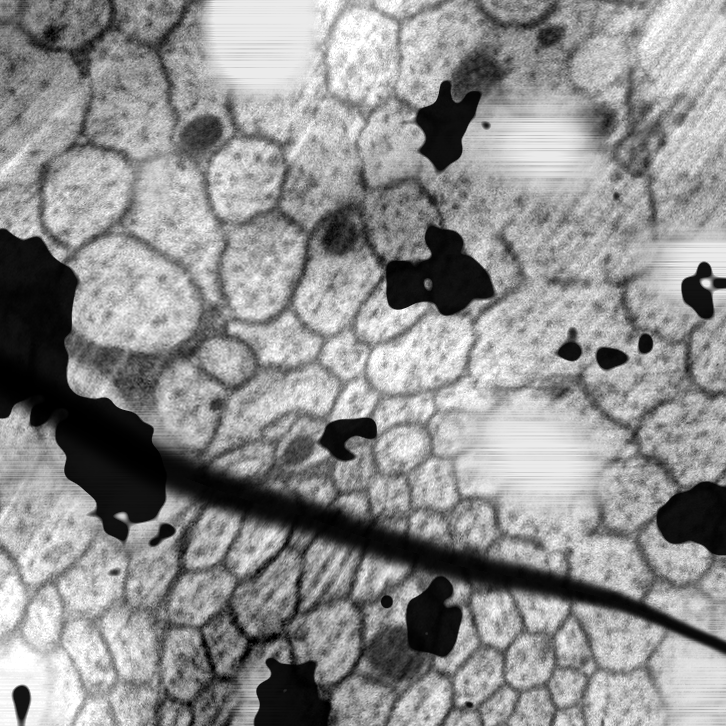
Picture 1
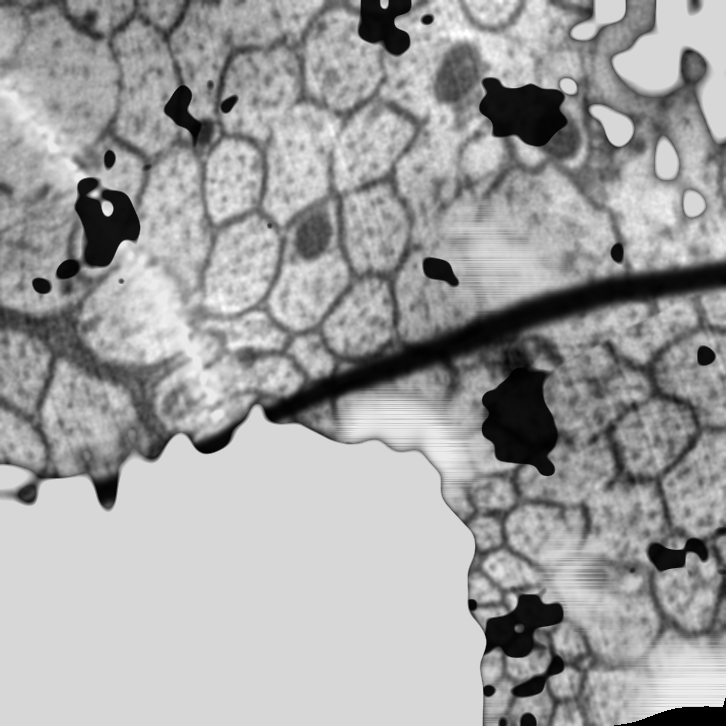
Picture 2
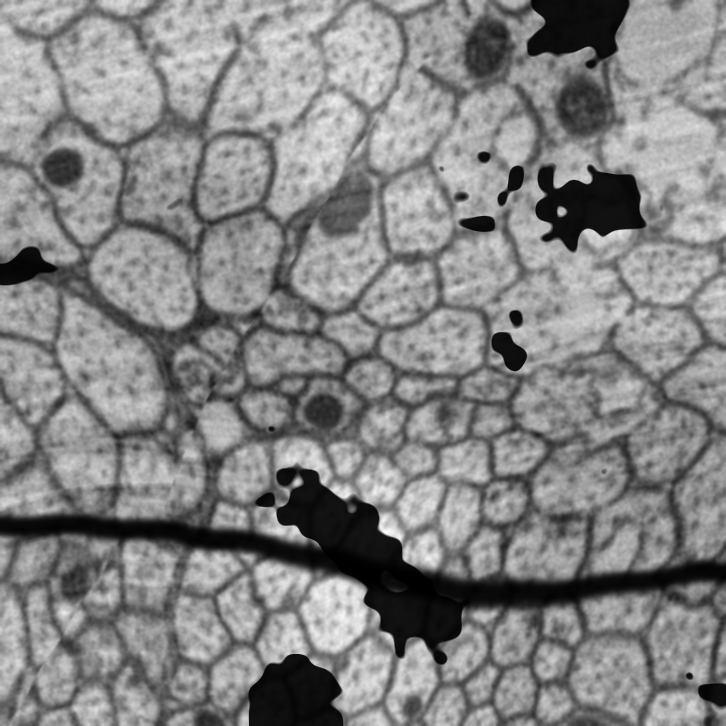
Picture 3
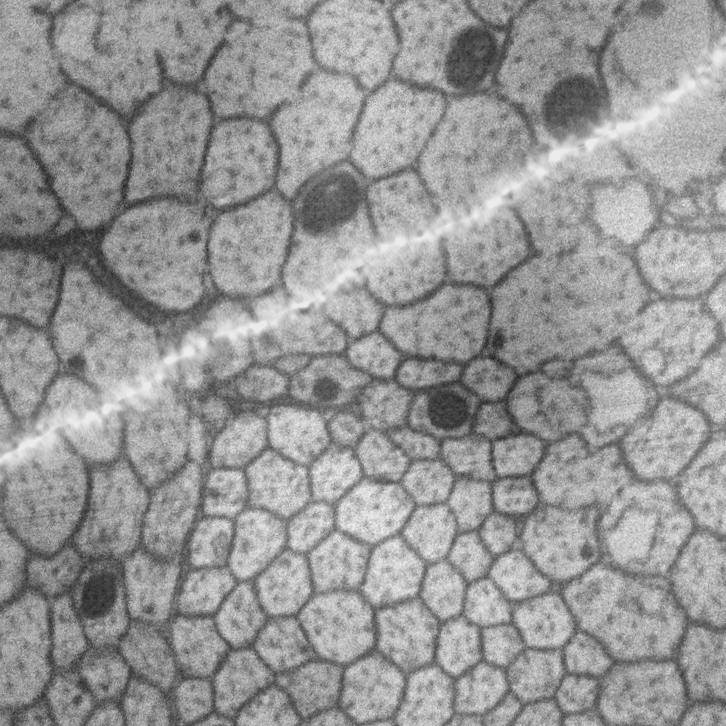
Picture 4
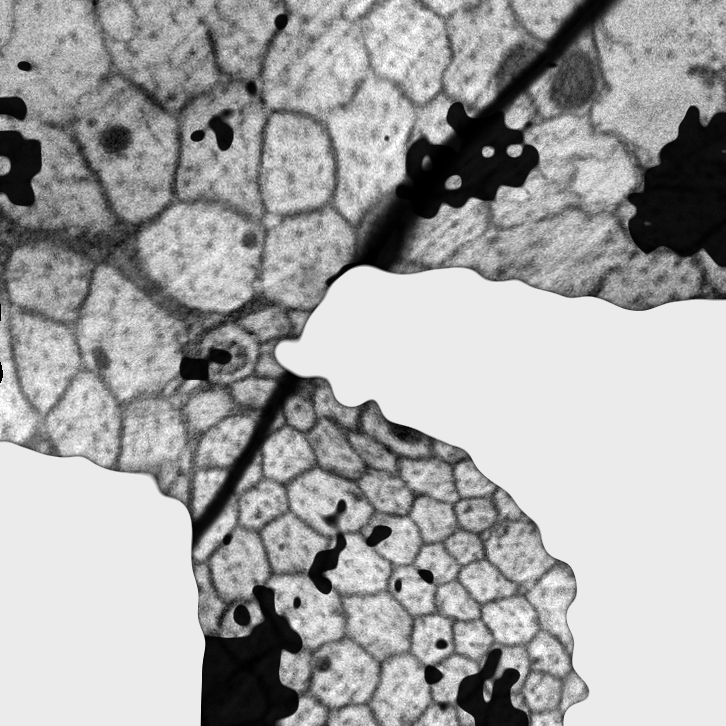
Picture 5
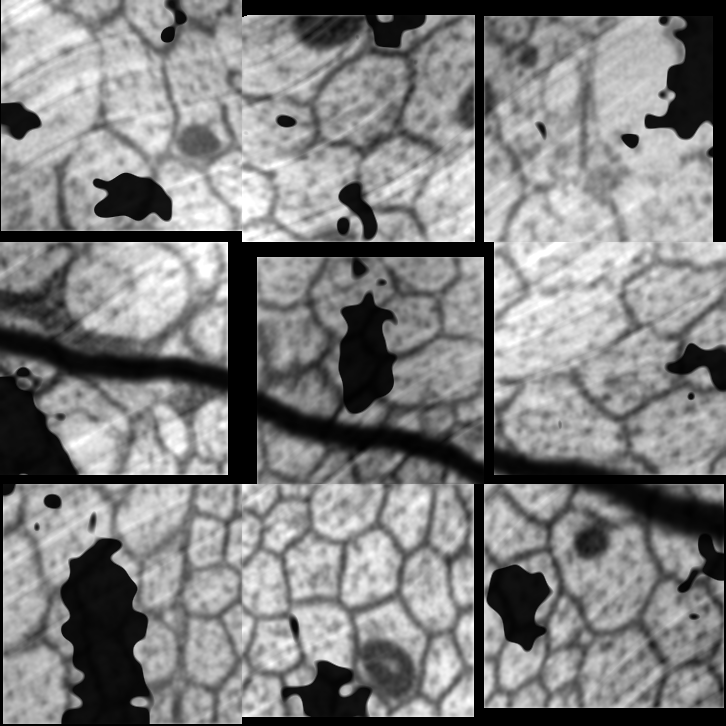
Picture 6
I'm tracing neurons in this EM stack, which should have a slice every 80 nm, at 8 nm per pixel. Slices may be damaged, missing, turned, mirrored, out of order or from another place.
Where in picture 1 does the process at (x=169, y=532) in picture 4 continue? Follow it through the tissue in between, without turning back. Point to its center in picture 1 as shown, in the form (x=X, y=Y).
(x=153, y=570)

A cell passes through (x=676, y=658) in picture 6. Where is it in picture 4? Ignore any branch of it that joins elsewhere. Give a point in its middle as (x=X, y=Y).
(x=716, y=663)

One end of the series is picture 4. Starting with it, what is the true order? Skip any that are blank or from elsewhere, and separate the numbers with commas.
4, 5, 3, 2, 1, 6

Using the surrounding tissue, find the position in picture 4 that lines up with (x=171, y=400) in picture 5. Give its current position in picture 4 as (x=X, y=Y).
(x=174, y=398)

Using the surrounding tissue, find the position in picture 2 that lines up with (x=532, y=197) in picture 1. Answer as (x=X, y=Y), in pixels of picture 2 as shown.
(x=493, y=211)

